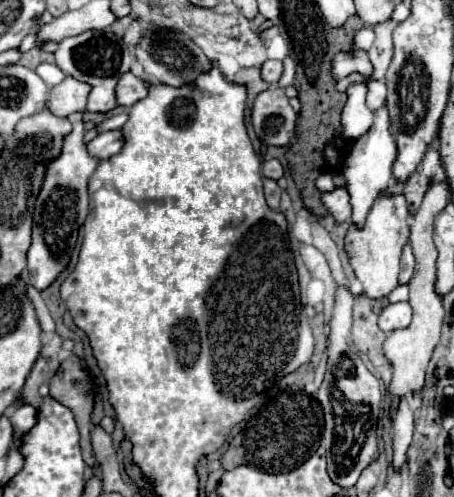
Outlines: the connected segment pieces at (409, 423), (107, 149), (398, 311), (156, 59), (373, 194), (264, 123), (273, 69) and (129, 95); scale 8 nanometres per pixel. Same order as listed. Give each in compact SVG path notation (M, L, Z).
M401 398L397 414L393 416L393 466L395 468L401 468L403 462L407 460L407 448L411 444L413 432L415 432L413 412L407 400Z
M111 130L111 132L103 132L103 134L95 136L87 144L87 152L97 160L105 160L105 158L111 158L117 152L121 152L121 146L123 146L121 130Z
M407 302L389 304L379 316L379 328L383 332L393 332L397 328L407 328L411 324L411 306Z
M149 30L141 36L135 46L135 58L143 66L145 80L151 84L167 84L167 86L185 86L193 84L195 78L209 68L209 58L201 52L197 44L189 36L179 30Z
M383 104L377 112L375 112L375 122L373 126L369 128L369 132L365 136L361 136L351 152L347 154L345 158L345 166L343 166L343 172L345 172L345 178L347 178L347 188L349 188L349 194L351 194L351 206L353 206L353 224L361 226L365 222L365 216L367 212L371 210L373 206L373 200L383 192L387 190L389 186L389 180L391 180L391 166L397 158L397 146L395 146L395 138L391 136L391 122L389 122L389 112L387 112L387 106Z
M269 88L261 92L251 110L251 124L255 134L271 144L285 146L295 136L295 118L289 98L281 88Z
M267 60L263 64L263 68L261 68L263 80L269 82L269 84L273 84L273 86L279 82L281 74L283 74L283 62L281 60Z
M127 72L117 82L115 96L117 96L117 104L119 106L133 106L137 100L147 96L147 84L141 78L137 78L131 72Z

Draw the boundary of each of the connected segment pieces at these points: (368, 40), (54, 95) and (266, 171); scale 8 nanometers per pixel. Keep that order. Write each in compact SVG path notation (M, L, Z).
M363 26L363 28L355 34L355 44L357 44L357 48L369 50L371 44L373 44L373 38L375 38L373 28L371 28L371 26Z
M67 76L55 90L51 92L51 98L47 100L47 108L55 116L69 116L74 112L86 112L87 99L91 86L85 82L79 82L71 76Z
M267 160L263 164L263 176L271 180L279 180L283 176L283 166L279 164L279 160Z

